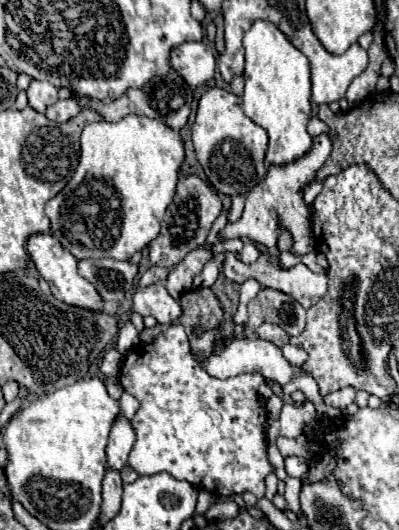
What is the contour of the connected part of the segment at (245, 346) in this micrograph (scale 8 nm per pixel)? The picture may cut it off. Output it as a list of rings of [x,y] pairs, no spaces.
[[[234,338],[230,342],[226,342],[226,346],[220,352],[214,350],[214,354],[206,362],[202,362],[202,366],[216,378],[232,378],[232,376],[238,376],[240,372],[252,372],[252,374],[262,374],[268,382],[276,382],[280,386],[284,386],[290,380],[306,374],[300,366],[290,364],[282,356],[282,350],[278,346],[274,346],[272,342],[260,340],[260,338],[256,338],[256,340],[248,340],[248,338],[238,340],[238,338]]]

